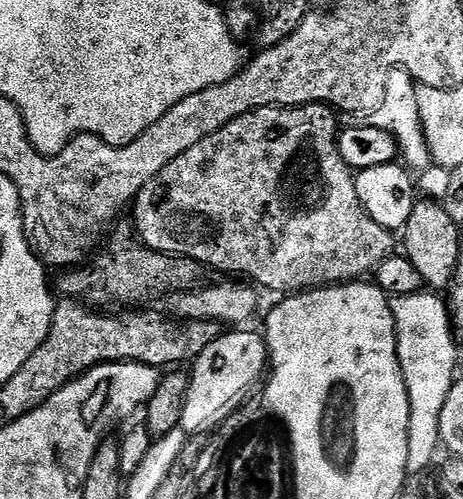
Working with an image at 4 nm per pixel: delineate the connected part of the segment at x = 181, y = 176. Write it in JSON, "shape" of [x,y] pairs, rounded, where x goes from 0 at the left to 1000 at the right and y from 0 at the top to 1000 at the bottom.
{"shape":[[[698,206],[646,214],[585,210],[572,218],[540,222],[514,238],[488,246],[488,255],[462,263],[462,271],[419,287],[419,295],[410,295],[410,303],[384,311],[384,319],[376,319],[376,327],[350,335],[350,343],[341,343],[341,351],[333,351],[333,359],[324,359],[298,383],[281,413],[285,443],[294,449],[292,473],[300,475],[315,495],[328,497],[337,505],[408,515],[458,543],[477,539],[484,547],[521,547],[527,553],[521,557],[551,567],[564,581],[568,581],[566,577],[590,579],[592,585],[605,587],[596,591],[629,591],[650,583],[687,579],[702,571],[760,567],[771,559],[793,557],[786,553],[793,547],[797,553],[812,541],[825,527],[825,519],[849,513],[853,499],[847,497],[853,491],[857,497],[860,483],[857,477],[855,483],[847,477],[853,475],[849,461],[825,455],[825,447],[808,447],[808,439],[799,439],[790,415],[782,415],[769,381],[765,341],[752,333],[747,319],[734,309],[737,253],[726,251],[724,232],[728,234],[728,228],[717,212]]]}

